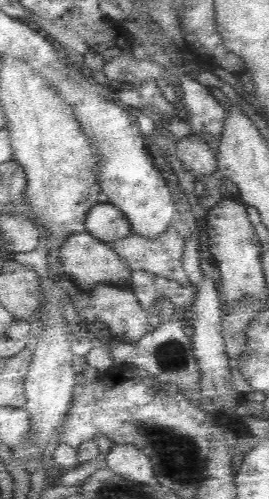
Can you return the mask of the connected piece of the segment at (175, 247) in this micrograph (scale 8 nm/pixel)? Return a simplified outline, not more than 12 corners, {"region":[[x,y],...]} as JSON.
{"region":[[173,226],[155,239],[132,232],[111,246],[131,271],[191,284],[185,240]]}

